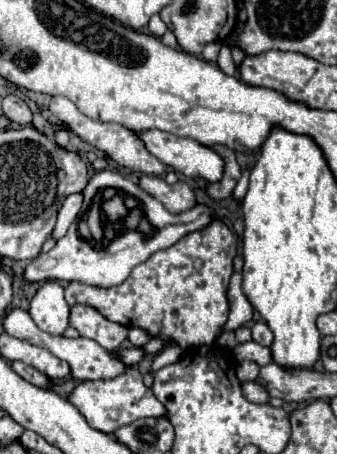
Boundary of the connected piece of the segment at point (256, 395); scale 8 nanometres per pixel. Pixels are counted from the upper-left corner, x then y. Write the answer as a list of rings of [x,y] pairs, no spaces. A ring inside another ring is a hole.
[[[244,382],[244,396],[248,396],[248,400],[252,400],[256,404],[264,404],[270,400],[268,390],[258,382]]]

